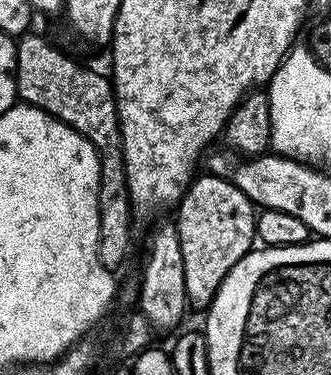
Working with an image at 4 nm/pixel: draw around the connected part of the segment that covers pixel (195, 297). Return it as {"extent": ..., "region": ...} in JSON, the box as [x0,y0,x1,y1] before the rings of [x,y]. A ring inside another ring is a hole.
{"extent":[174,175,258,310],"region":[[[197,175],[188,185],[174,215],[178,238],[182,242],[182,270],[186,270],[188,303],[193,309],[200,310],[207,309],[218,294],[226,274],[238,266],[244,255],[253,251],[258,240],[258,209],[252,199],[221,176],[203,175]]]}

